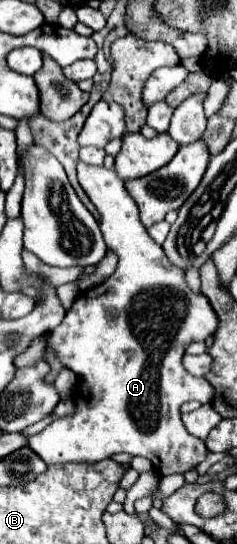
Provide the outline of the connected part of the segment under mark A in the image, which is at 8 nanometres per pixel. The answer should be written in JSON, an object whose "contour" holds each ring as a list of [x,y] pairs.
{"contour":[[[77,164],[77,178],[85,194],[91,198],[101,214],[101,232],[105,244],[119,256],[117,270],[107,282],[81,292],[73,306],[67,310],[65,320],[47,334],[45,352],[51,352],[59,362],[79,376],[74,394],[75,412],[53,420],[45,430],[29,438],[29,446],[47,464],[65,462],[99,462],[109,458],[109,454],[127,452],[139,454],[151,460],[153,468],[161,474],[175,474],[193,470],[205,458],[205,444],[199,438],[187,434],[179,406],[192,400],[201,404],[211,403],[214,388],[204,378],[192,377],[181,366],[185,346],[191,342],[207,340],[217,332],[219,318],[205,294],[187,290],[185,272],[171,264],[163,248],[149,236],[147,228],[141,224],[139,208],[127,194],[125,184],[119,180],[115,170],[103,166]]]}

